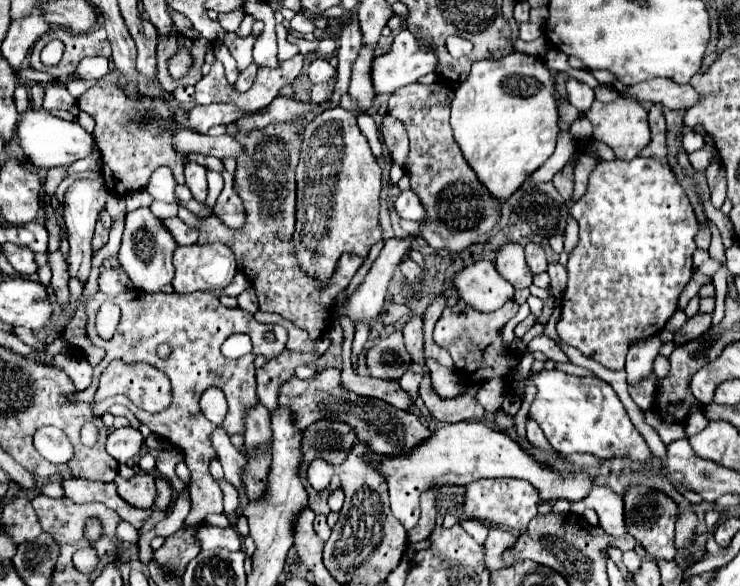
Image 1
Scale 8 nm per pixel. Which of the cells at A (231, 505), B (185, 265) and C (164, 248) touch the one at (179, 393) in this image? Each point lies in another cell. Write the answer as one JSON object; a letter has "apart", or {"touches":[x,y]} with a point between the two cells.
{"A":{"touches":[222,493]},"B":{"touches":[196,291]},"C":{"touches":[147,291]}}

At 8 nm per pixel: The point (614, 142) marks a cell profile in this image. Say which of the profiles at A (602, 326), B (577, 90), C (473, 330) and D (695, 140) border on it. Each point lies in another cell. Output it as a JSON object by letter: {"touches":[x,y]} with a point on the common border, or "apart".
{"A":{"touches":[626,159]},"B":{"touches":[589,106]},"C":"apart","D":"apart"}

